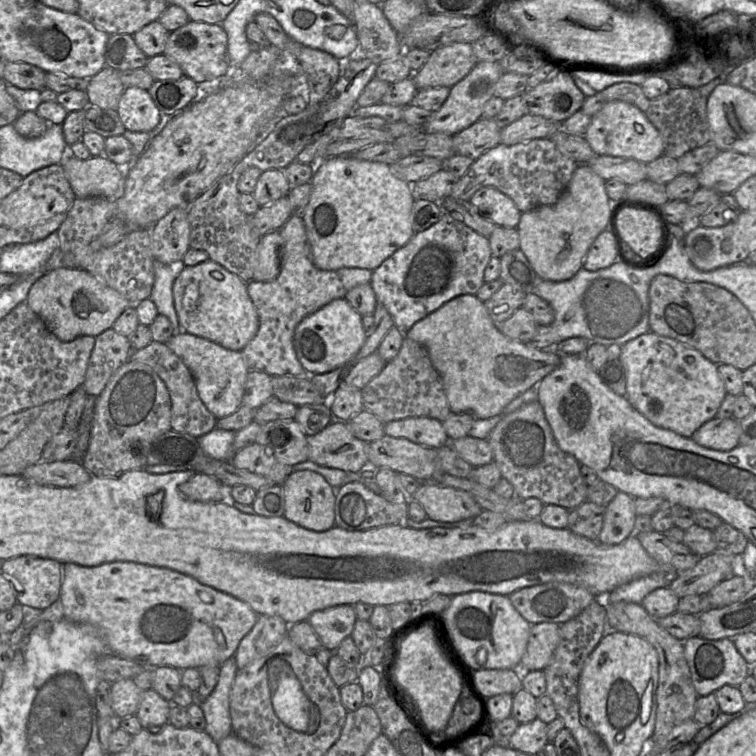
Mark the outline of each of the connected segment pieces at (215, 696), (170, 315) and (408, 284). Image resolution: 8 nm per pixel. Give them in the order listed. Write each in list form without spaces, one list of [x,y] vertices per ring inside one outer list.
[[[232,657],[220,666],[219,678],[212,693],[198,703],[206,720],[205,731],[216,743],[232,734],[230,691],[238,667]]]
[[[154,260],[154,284],[149,297],[155,303],[158,313],[165,315],[170,320],[174,334],[182,331],[173,298],[177,269],[179,269],[179,264],[171,266]]]
[[[449,215],[443,217],[430,228],[415,234],[409,242],[387,258],[373,271],[371,286],[378,303],[385,306],[394,320],[394,327],[406,333],[416,322],[439,309],[453,298],[476,295],[484,281],[485,269],[492,257],[487,237],[479,234],[462,221]]]

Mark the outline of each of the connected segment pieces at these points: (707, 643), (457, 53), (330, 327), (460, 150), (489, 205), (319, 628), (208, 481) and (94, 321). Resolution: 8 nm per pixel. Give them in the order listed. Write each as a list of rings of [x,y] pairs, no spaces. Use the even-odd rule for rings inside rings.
[[[691,637],[683,641],[692,683],[698,696],[715,693],[724,685],[738,687],[748,675],[748,663],[736,649],[733,639],[709,640]]]
[[[451,43],[431,51],[427,62],[412,77],[418,90],[440,86],[451,88],[468,75],[476,62],[471,43]]]
[[[346,298],[331,301],[318,311],[305,317],[296,327],[293,345],[297,357],[309,374],[322,374],[349,362],[361,349],[367,338],[362,315]]]
[[[482,117],[471,126],[453,135],[455,154],[474,160],[500,143],[501,128],[493,118]]]
[[[482,187],[470,199],[479,215],[497,226],[516,228],[521,212],[514,201],[495,187]]]
[[[337,605],[318,610],[307,620],[326,649],[336,651],[342,641],[350,637],[358,620],[354,605]]]
[[[196,473],[189,481],[183,483],[180,492],[184,497],[199,502],[229,500],[229,489],[216,478],[203,473]]]
[[[57,268],[41,276],[31,286],[26,302],[31,310],[45,322],[49,331],[64,342],[83,335],[98,336],[113,327],[123,311],[134,305],[116,290],[101,284],[89,272],[74,268]]]

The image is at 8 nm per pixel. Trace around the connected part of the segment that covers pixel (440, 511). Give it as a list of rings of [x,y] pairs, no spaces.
[[[423,483],[412,499],[423,506],[428,518],[441,522],[475,518],[483,510],[466,491],[435,484]]]

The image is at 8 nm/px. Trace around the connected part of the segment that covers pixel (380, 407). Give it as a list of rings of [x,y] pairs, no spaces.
[[[404,337],[397,356],[361,389],[363,407],[384,424],[409,417],[430,417],[441,422],[451,414],[441,376],[434,368],[427,349]]]

